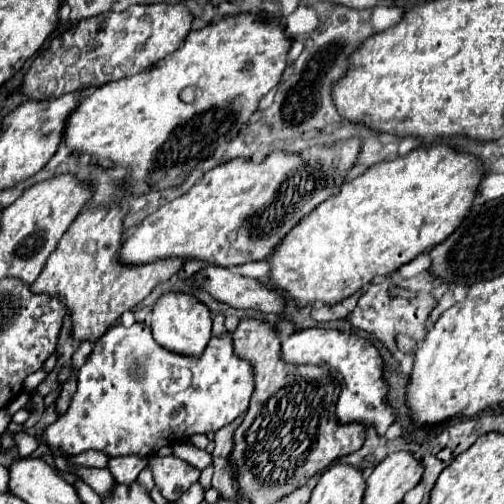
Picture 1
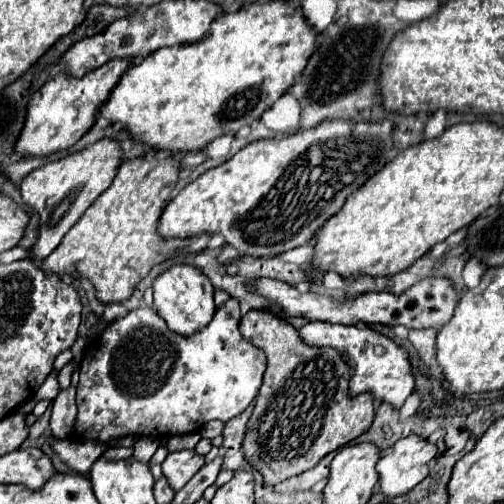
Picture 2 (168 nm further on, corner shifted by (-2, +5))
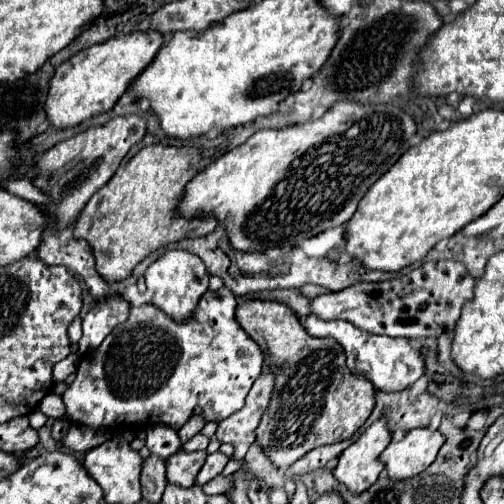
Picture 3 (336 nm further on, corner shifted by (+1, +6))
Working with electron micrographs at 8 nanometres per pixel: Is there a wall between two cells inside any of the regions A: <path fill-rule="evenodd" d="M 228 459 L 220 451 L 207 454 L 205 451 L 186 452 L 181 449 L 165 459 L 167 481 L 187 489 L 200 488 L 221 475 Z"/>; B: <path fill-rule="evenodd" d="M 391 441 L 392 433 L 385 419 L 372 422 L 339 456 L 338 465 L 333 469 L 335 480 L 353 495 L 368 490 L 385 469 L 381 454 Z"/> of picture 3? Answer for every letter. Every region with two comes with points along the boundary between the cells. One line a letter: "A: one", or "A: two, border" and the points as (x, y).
A: two, border (207, 454), (204, 463), (196, 474), (195, 485)
B: one

